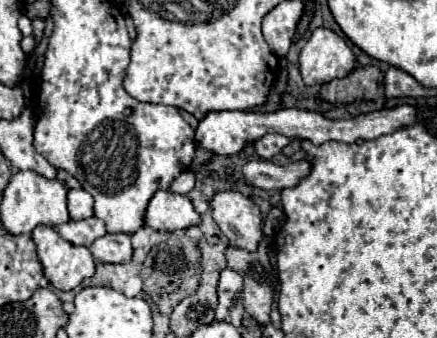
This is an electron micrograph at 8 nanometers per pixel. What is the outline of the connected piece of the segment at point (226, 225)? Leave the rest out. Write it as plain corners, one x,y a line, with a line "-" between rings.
220,192
212,198
212,214
220,230
244,250
254,252
264,238
258,206
240,192

